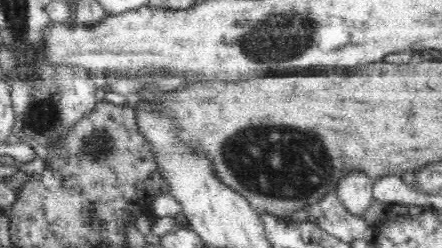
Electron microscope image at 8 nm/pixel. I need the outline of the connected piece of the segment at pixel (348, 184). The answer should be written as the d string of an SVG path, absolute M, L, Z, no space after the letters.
M353 171L345 174L336 187L337 196L343 202L343 208L351 214L363 217L365 210L373 201L372 185L374 179L363 173Z

